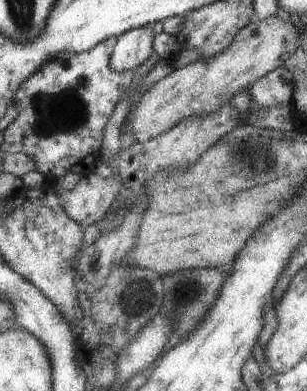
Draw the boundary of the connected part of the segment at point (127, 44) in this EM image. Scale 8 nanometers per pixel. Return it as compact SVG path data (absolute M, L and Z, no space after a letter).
M152 26L136 28L117 37L117 46L111 55L111 68L115 72L134 71L154 55Z

